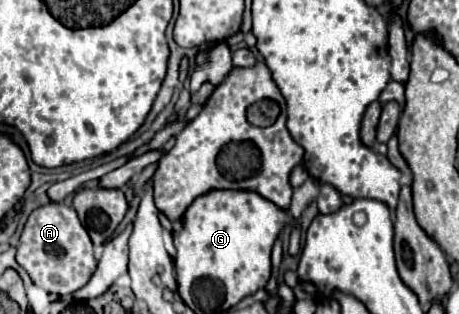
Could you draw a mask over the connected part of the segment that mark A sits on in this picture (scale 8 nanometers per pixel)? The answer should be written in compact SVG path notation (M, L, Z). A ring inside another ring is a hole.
M54 202L36 208L28 216L20 234L16 262L28 272L34 286L60 296L80 290L96 270L96 260L92 256L92 240L86 228L80 224L76 210L72 206Z

